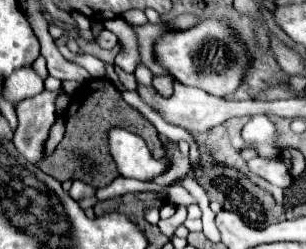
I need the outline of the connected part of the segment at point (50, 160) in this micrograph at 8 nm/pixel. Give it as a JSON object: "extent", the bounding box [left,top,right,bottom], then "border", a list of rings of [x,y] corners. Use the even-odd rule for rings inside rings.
{"extent":[37,79,165,188],"border":[[[89,79],[81,85],[81,89],[73,93],[71,105],[65,111],[65,127],[67,127],[65,137],[55,149],[55,153],[37,165],[41,167],[41,171],[45,171],[47,175],[53,175],[57,181],[79,179],[95,188],[101,188],[120,176],[115,162],[111,161],[108,135],[103,135],[111,127],[121,127],[143,137],[155,159],[161,159],[165,155],[163,143],[159,141],[155,127],[137,109],[133,109],[123,101],[123,97],[119,95],[119,91],[113,87],[109,79]],[[83,159],[91,159],[93,165],[85,165],[84,169]]]}

